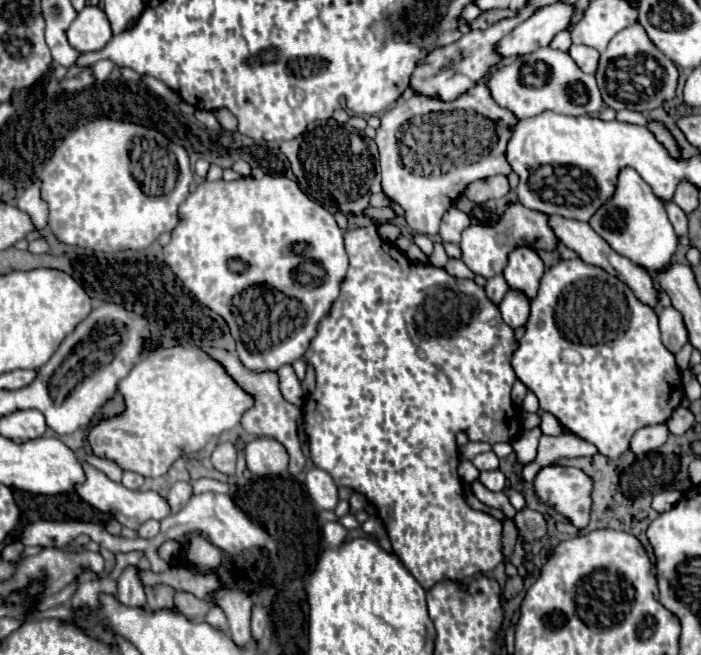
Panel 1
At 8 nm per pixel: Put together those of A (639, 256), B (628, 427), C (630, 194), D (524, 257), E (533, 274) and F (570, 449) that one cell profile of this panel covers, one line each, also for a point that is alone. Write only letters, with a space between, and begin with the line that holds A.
A C
B
D E
F

